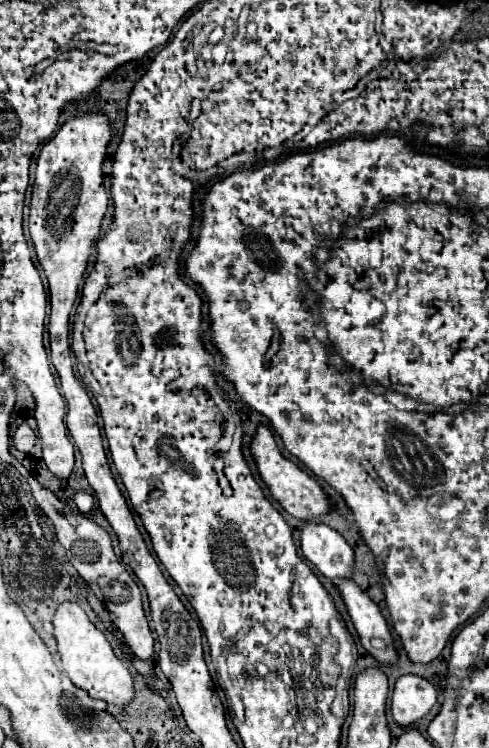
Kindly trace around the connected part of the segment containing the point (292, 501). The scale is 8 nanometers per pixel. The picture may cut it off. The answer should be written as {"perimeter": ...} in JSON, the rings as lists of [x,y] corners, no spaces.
{"perimeter":[[[267,426],[257,428],[249,450],[251,450],[251,456],[255,458],[261,480],[267,484],[271,496],[283,506],[283,510],[287,510],[291,516],[295,516],[299,520],[315,520],[319,516],[329,514],[331,506],[329,506],[329,500],[327,500],[325,492],[321,490],[321,486],[307,472],[303,472],[297,464],[283,458],[283,454],[275,446],[275,438]]]}

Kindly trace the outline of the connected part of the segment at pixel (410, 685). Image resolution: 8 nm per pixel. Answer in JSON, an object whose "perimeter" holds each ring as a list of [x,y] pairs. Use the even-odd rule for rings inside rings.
{"perimeter":[[[405,674],[399,676],[391,696],[391,716],[401,728],[413,726],[437,704],[437,690],[427,680]]]}

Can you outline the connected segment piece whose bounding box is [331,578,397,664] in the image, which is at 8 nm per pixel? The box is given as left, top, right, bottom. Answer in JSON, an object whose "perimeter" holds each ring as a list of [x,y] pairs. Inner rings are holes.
{"perimeter":[[[333,578],[331,580],[335,584],[335,588],[339,590],[343,602],[345,602],[345,608],[351,616],[351,622],[359,634],[359,640],[363,644],[363,648],[375,656],[377,662],[381,664],[393,664],[397,662],[397,652],[395,652],[395,646],[393,646],[393,638],[391,638],[391,632],[389,632],[389,626],[379,610],[379,606],[351,580],[351,578]],[[373,638],[381,638],[385,642],[385,648],[383,650],[377,650],[371,646],[371,640]]]}

